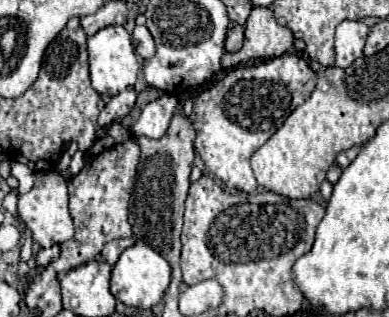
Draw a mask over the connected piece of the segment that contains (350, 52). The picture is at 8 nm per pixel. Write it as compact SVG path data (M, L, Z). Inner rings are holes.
M343 21L337 25L337 33L335 33L335 67L349 67L355 59L363 57L363 45L365 39L369 35L369 25L363 21Z

